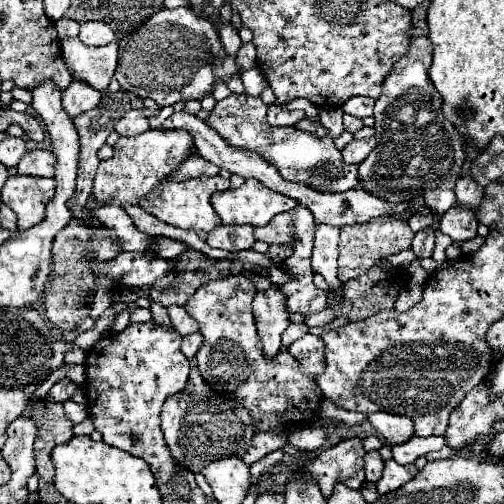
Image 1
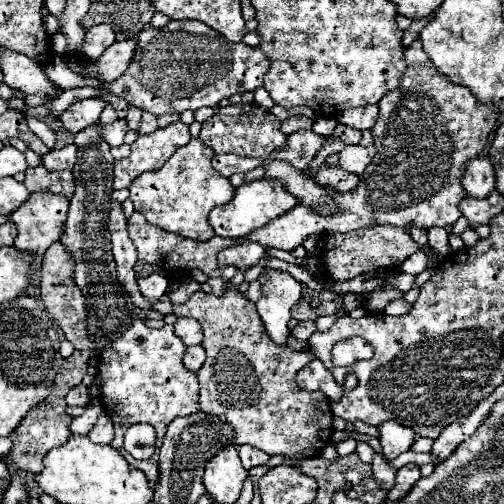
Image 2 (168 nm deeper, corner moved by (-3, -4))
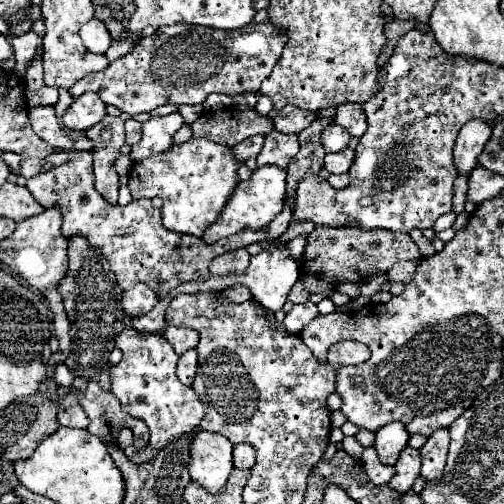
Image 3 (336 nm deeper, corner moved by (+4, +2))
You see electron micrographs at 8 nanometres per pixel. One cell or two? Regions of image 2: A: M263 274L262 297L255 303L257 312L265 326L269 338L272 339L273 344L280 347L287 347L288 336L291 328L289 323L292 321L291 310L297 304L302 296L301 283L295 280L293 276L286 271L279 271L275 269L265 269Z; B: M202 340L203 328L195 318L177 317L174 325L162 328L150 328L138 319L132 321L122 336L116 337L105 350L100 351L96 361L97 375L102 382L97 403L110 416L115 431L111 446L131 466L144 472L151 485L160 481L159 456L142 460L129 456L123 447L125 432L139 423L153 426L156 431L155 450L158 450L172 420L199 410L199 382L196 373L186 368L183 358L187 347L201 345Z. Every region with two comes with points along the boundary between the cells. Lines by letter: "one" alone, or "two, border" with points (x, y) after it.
A: one
B: two, border (173, 325), (175, 335), (187, 346)

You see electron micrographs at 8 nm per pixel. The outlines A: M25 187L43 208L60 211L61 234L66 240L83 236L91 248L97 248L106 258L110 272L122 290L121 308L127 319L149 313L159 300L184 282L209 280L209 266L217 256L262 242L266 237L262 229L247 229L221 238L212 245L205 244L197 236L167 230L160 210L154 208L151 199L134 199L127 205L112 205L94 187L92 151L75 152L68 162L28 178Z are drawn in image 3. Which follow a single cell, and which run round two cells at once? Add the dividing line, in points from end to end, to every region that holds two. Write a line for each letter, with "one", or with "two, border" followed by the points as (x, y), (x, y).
A: two, border (122, 291), (135, 283), (142, 282), (154, 293), (158, 300)

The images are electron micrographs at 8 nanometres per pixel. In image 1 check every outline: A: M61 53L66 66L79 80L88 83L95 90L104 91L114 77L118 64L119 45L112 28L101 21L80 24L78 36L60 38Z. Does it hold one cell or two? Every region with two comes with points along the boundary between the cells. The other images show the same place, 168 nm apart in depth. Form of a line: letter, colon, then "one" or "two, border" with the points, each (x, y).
A: two, border (78, 36), (84, 43), (92, 46), (104, 45), (116, 40)

